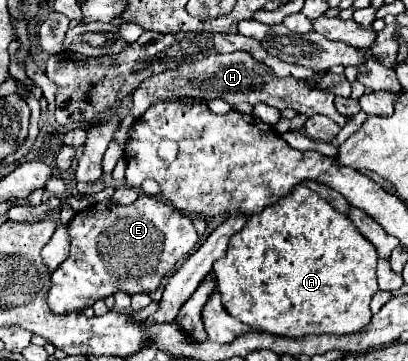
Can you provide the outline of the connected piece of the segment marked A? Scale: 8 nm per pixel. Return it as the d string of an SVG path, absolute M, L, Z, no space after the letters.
M297 185L289 197L283 197L279 203L269 205L247 219L245 229L229 239L229 249L225 257L215 261L213 271L223 307L229 315L255 331L283 337L323 333L347 335L361 331L371 321L373 313L369 303L379 291L375 279L377 259L377 251L365 237L361 237L361 233L357 233L357 227L349 217L337 213L309 187Z

